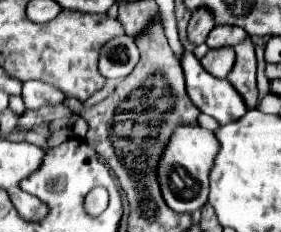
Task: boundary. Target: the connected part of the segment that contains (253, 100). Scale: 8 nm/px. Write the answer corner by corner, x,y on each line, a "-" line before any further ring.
247,36
245,40
241,40
235,46
235,54
237,54
237,60
235,60
235,66
229,72
227,80
245,98
247,108
255,108
255,104
257,104
257,82
255,82
257,58
255,58
251,36

